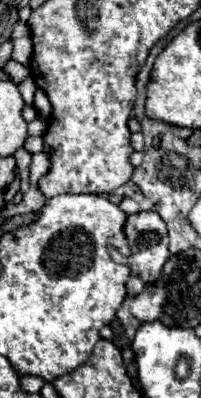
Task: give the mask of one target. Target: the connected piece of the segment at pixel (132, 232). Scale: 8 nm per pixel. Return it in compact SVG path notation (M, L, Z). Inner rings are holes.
M138 212L128 216L124 232L128 236L132 256L124 258L120 252L112 252L112 258L116 262L126 262L146 284L156 282L164 262L168 260L166 224L156 212Z

